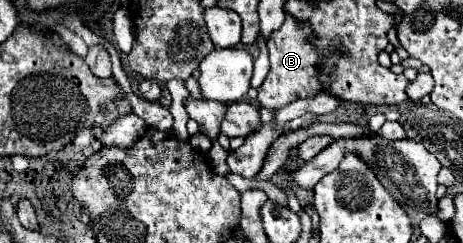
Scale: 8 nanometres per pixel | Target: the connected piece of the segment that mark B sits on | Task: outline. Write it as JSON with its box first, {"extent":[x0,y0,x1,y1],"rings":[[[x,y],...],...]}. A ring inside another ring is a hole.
{"extent":[258,16,324,112],"rings":[[[286,16],[286,22],[278,32],[274,32],[268,40],[268,52],[270,52],[270,72],[264,80],[264,84],[258,90],[258,102],[260,106],[276,112],[278,108],[298,100],[298,98],[310,98],[320,94],[324,88],[318,84],[316,78],[316,66],[322,60],[320,54],[308,44],[308,36],[312,34],[310,26],[300,28],[294,18]]]}

